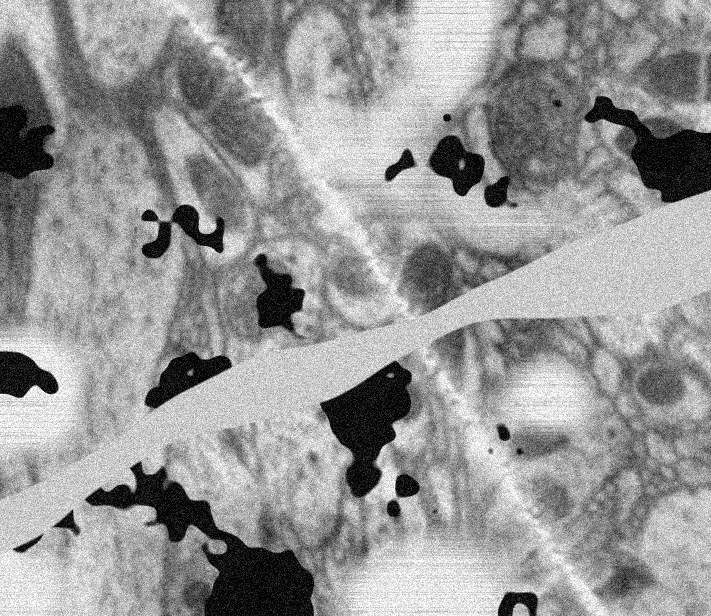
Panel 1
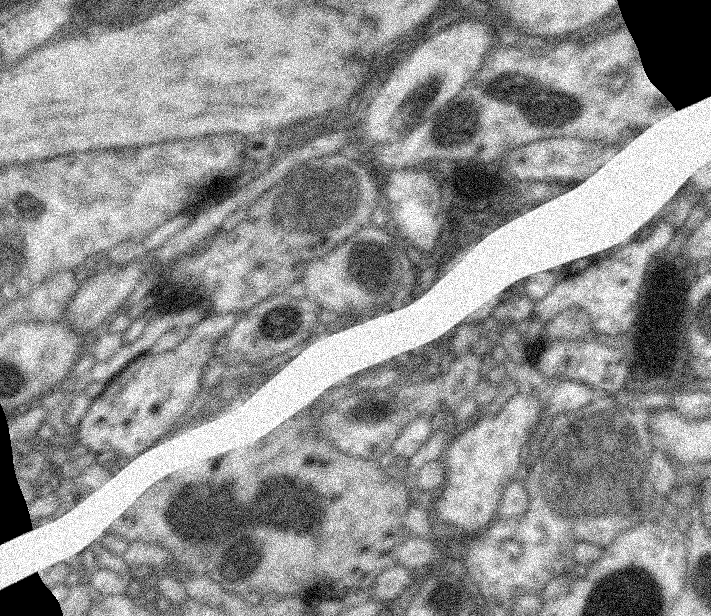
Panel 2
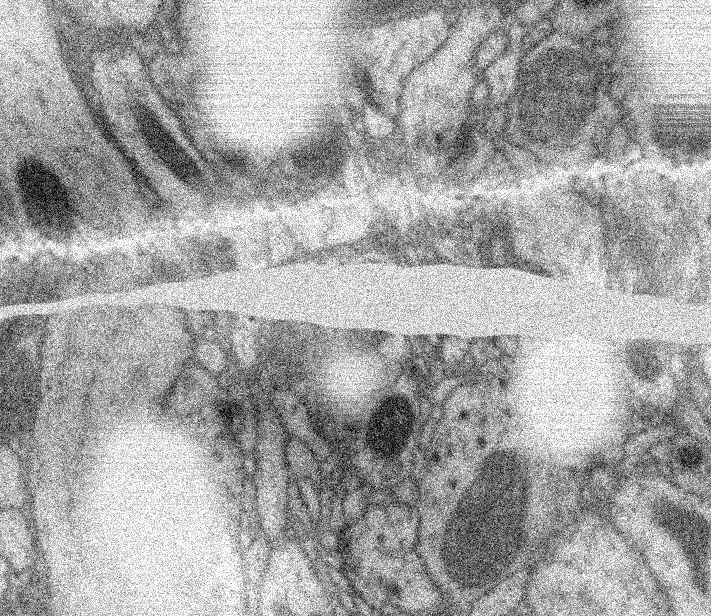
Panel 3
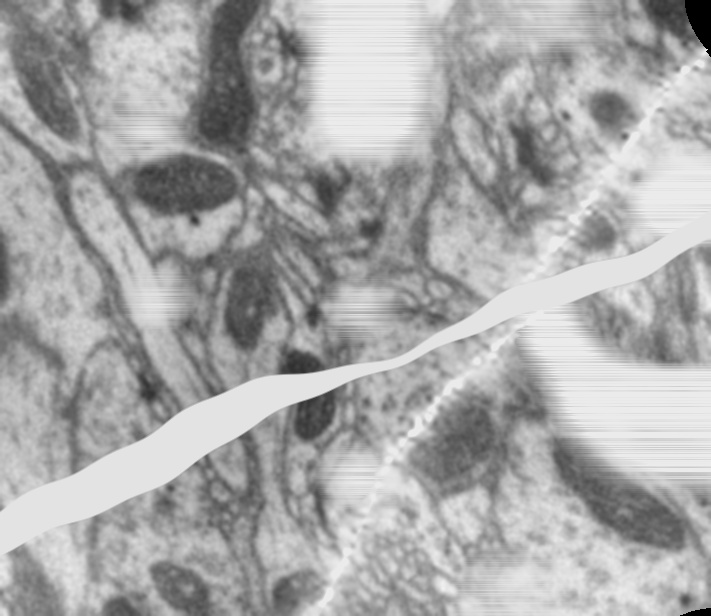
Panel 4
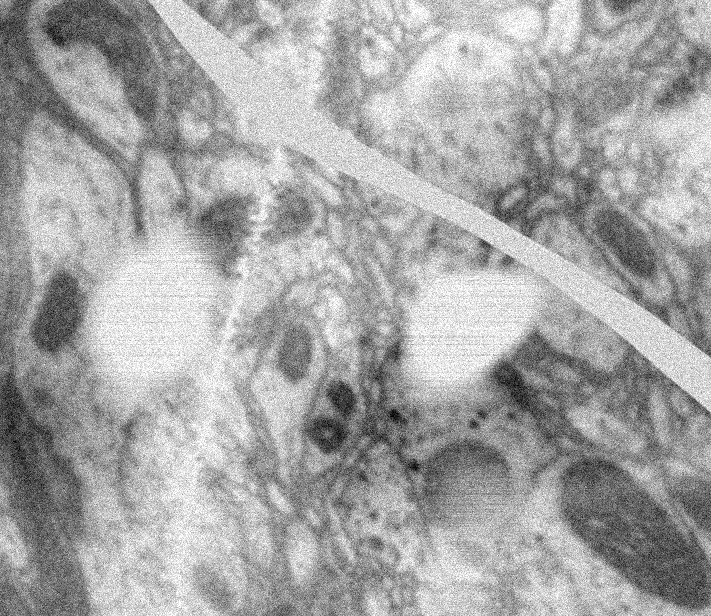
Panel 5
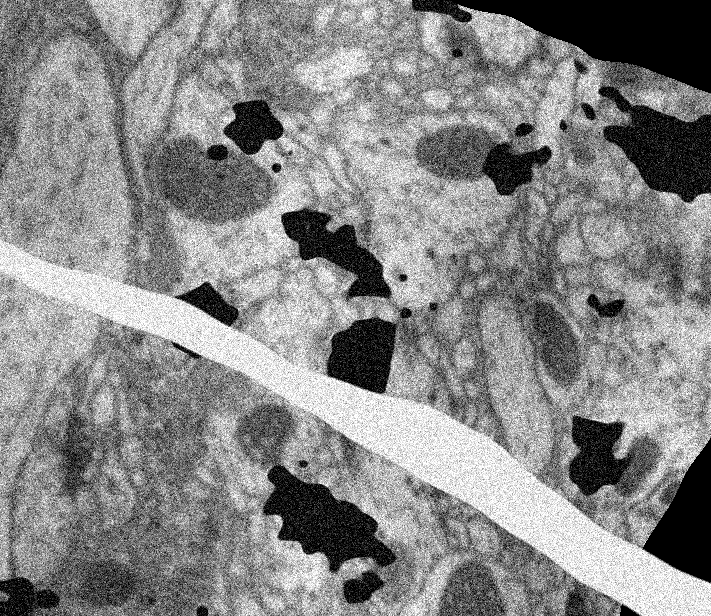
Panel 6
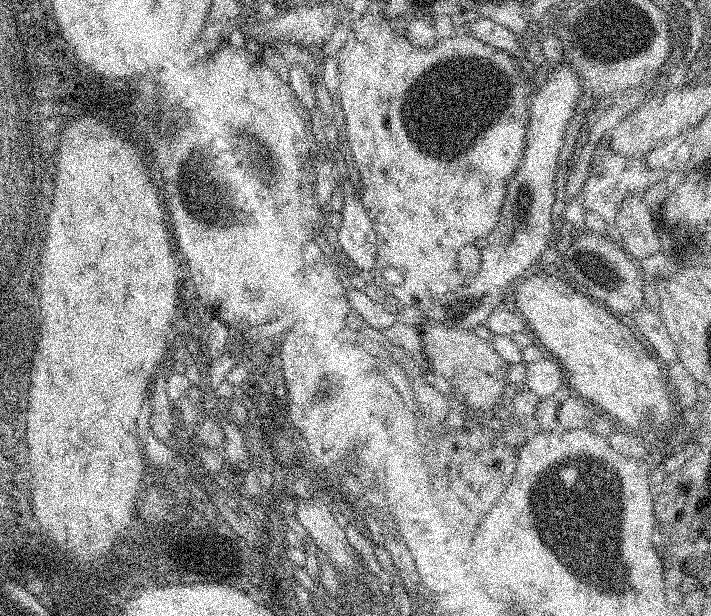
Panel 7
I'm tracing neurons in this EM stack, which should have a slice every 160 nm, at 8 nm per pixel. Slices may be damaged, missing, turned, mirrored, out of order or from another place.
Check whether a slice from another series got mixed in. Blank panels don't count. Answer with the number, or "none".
none

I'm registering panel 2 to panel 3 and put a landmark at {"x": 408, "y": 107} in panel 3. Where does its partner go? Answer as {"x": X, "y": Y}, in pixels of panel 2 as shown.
{"x": 560, "y": 318}

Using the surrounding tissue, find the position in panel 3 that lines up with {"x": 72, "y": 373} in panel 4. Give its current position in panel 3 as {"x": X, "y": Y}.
{"x": 150, "y": 391}

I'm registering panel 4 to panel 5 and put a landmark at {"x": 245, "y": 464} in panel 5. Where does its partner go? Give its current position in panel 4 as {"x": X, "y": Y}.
{"x": 228, "y": 477}

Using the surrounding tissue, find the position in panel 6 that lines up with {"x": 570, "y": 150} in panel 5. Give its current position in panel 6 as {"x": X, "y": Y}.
{"x": 543, "y": 243}

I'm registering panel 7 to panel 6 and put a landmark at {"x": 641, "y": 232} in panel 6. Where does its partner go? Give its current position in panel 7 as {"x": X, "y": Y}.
{"x": 707, "y": 90}

